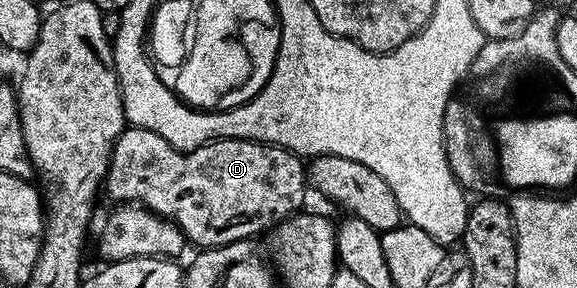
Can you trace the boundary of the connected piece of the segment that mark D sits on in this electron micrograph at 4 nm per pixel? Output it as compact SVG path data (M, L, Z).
M127 126L122 129L118 140L114 143L114 149L110 155L110 165L106 171L104 181L104 192L114 199L114 202L133 202L141 204L150 212L171 220L182 231L183 236L191 245L198 244L199 249L219 248L225 244L231 244L237 240L249 240L257 237L257 232L273 229L274 225L280 220L285 220L287 216L295 215L303 207L302 204L306 200L306 188L308 192L308 172L304 167L303 161L290 152L287 148L277 148L275 144L261 144L258 140L212 140L208 144L201 144L199 148L183 150L181 148L173 148L164 138L160 138L160 134L156 134L152 130L144 130L143 128L135 128Z

